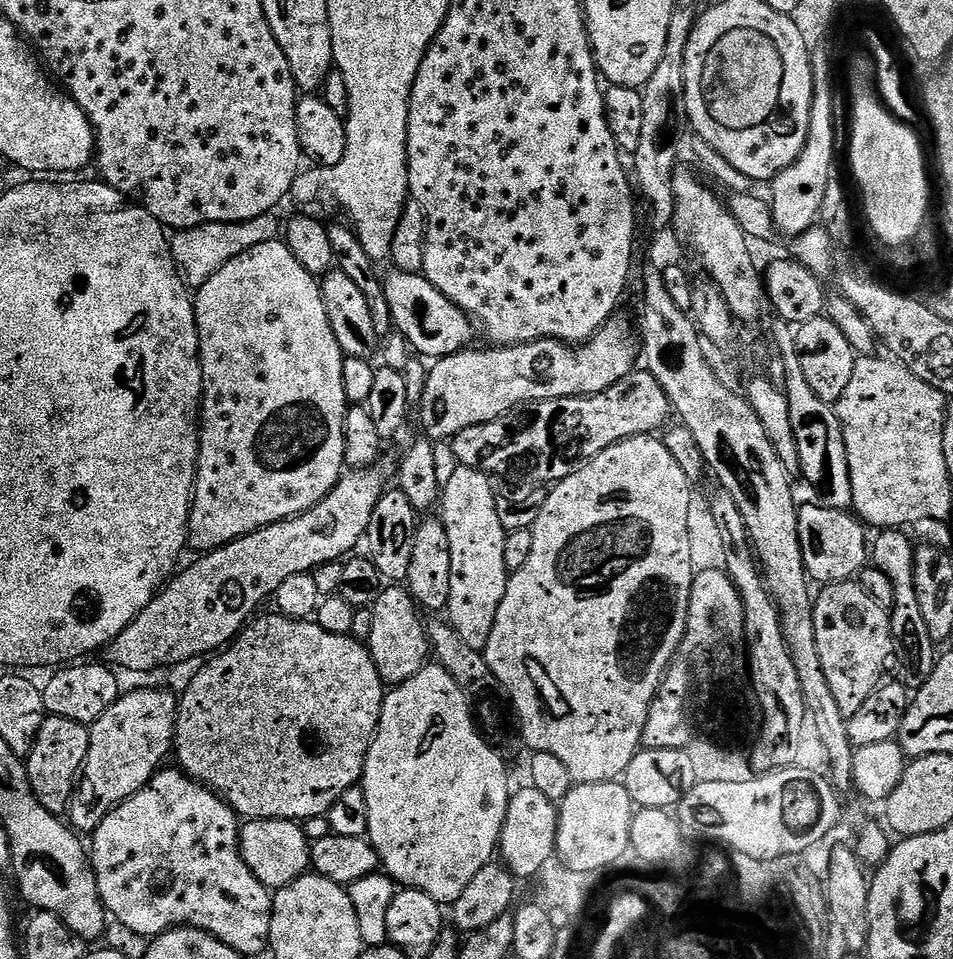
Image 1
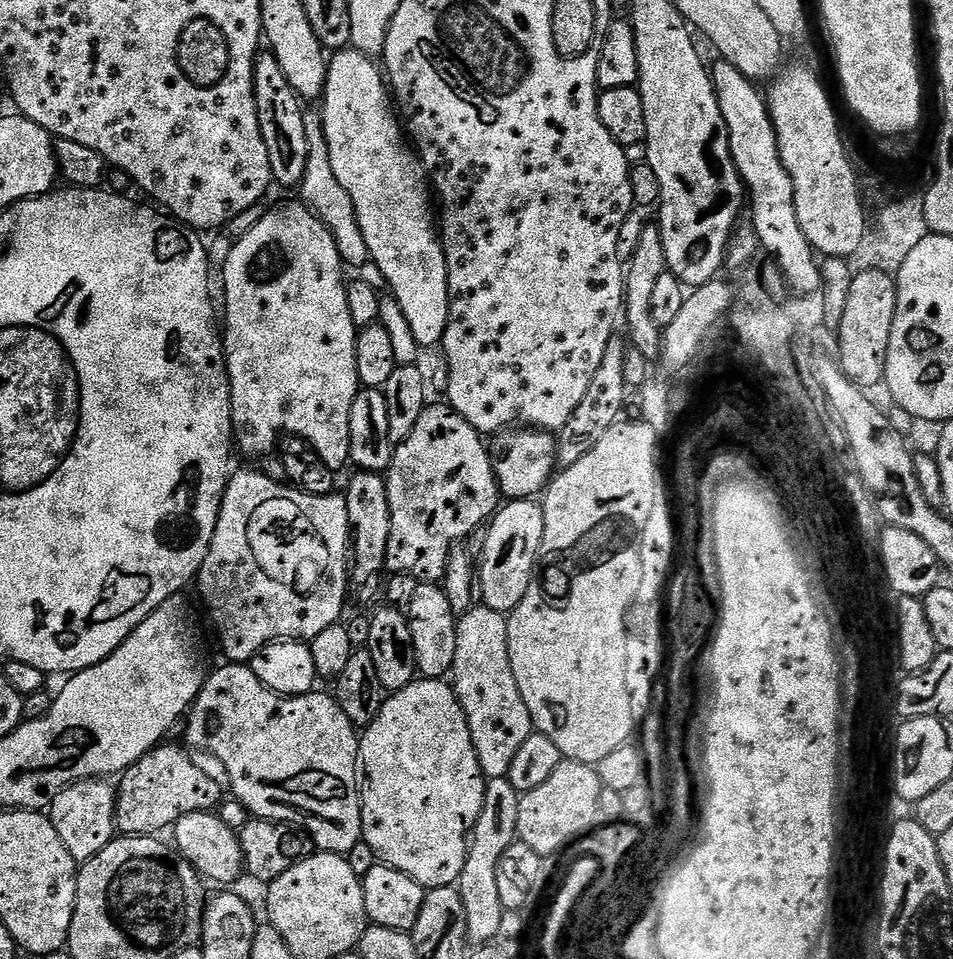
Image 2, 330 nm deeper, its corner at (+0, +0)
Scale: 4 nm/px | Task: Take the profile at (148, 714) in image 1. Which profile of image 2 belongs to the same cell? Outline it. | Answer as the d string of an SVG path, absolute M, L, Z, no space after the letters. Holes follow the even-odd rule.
M107 779L80 780L71 784L58 798L54 798L50 809L50 819L54 830L58 830L58 838L66 842L66 850L78 862L94 858L117 835L116 827L116 793Z

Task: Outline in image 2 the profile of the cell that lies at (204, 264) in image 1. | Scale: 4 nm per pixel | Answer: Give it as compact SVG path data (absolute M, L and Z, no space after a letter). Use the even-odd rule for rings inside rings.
M305 111L306 146L310 146L310 158L306 162L306 174L298 186L299 199L318 217L334 234L334 242L349 269L360 268L369 263L366 238L362 238L362 226L358 226L358 214L354 210L354 202L350 202L350 194L342 190L338 178L334 178L334 166L330 166L330 150L326 146L324 121L319 111Z

